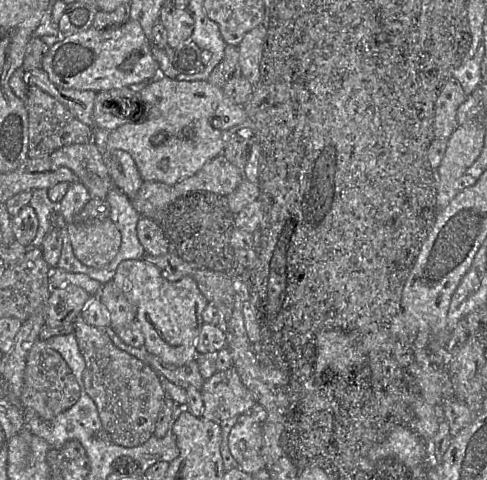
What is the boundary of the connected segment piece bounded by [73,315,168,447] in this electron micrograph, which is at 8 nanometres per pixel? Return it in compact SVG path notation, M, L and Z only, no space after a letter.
M81 315L73 323L78 347L85 360L84 387L95 402L102 422L103 429L98 432L98 438L123 447L142 445L153 435L159 411L168 397L162 376L148 363L117 348L105 329L86 323Z

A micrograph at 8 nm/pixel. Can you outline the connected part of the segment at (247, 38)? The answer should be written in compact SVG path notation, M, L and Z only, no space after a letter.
M259 25L245 34L237 46L239 74L253 86L260 77L260 61L266 38L265 25Z

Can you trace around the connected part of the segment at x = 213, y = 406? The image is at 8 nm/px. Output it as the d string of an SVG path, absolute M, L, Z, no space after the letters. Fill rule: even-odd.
M233 366L225 371L217 371L207 379L201 394L204 403L202 418L217 423L249 413L257 403Z

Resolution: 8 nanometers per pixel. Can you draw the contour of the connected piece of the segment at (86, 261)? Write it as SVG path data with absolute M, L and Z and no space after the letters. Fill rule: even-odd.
M110 217L73 221L66 227L76 258L86 266L103 268L119 251L121 233Z

